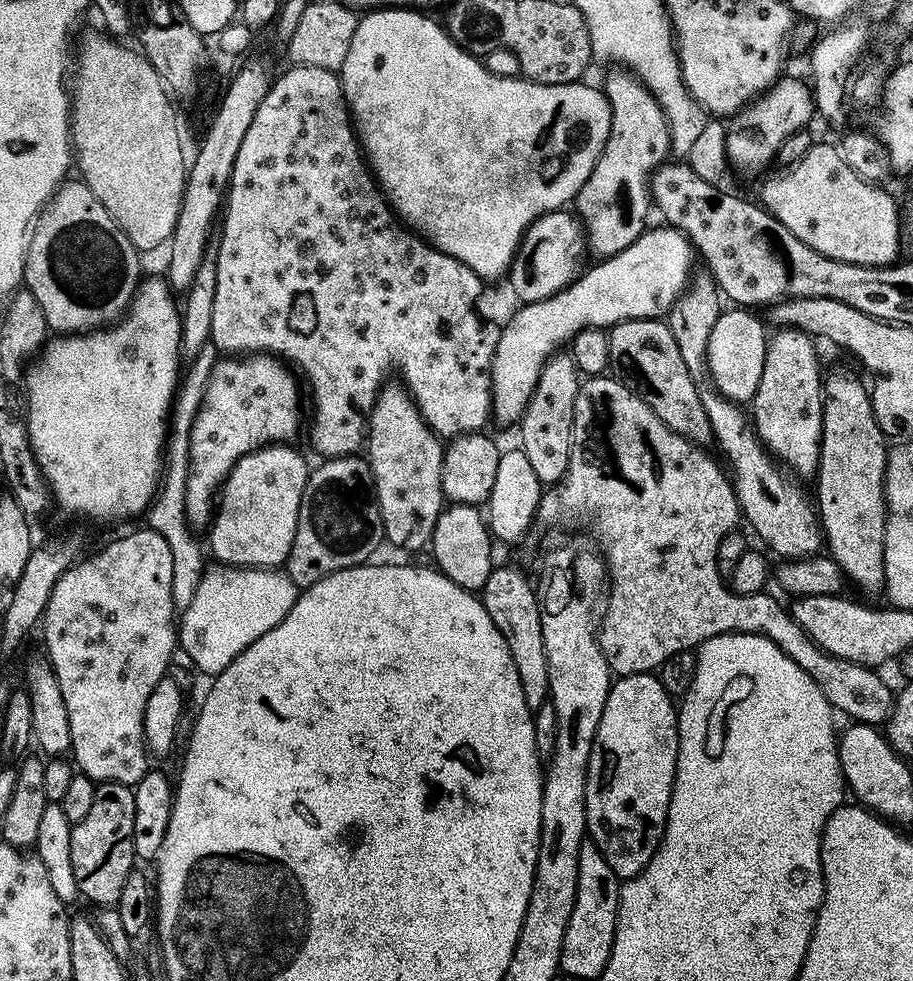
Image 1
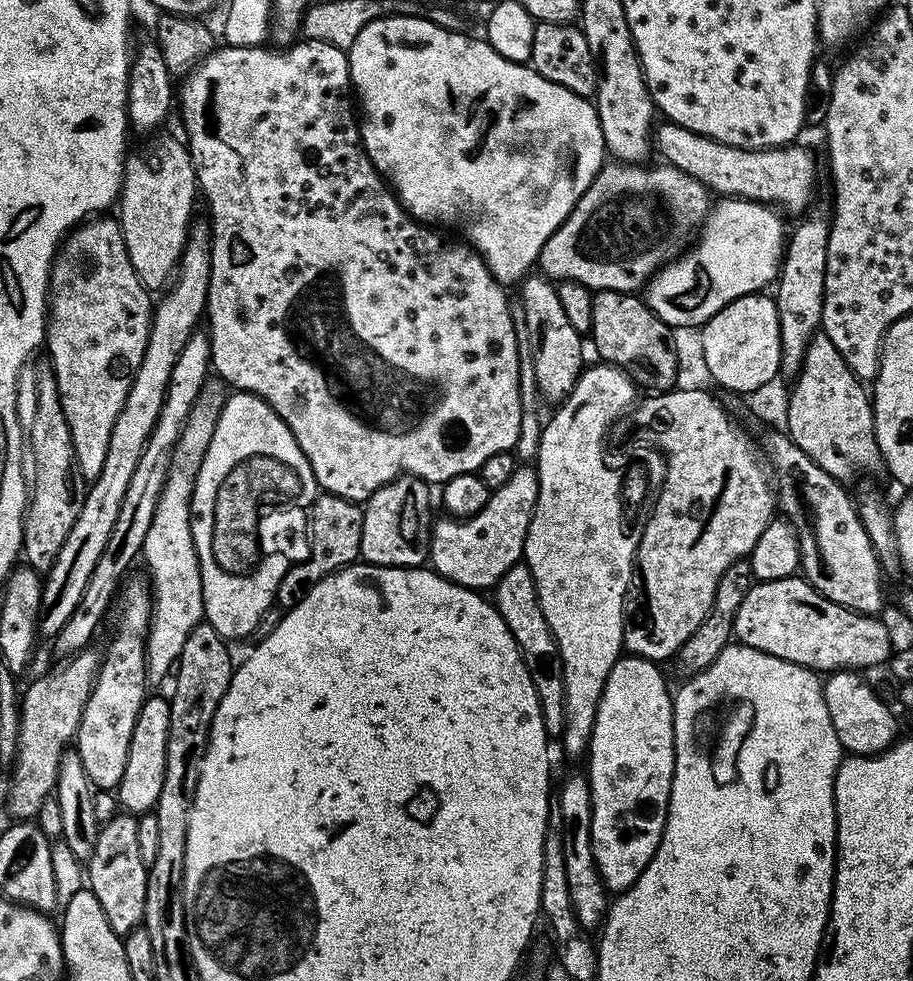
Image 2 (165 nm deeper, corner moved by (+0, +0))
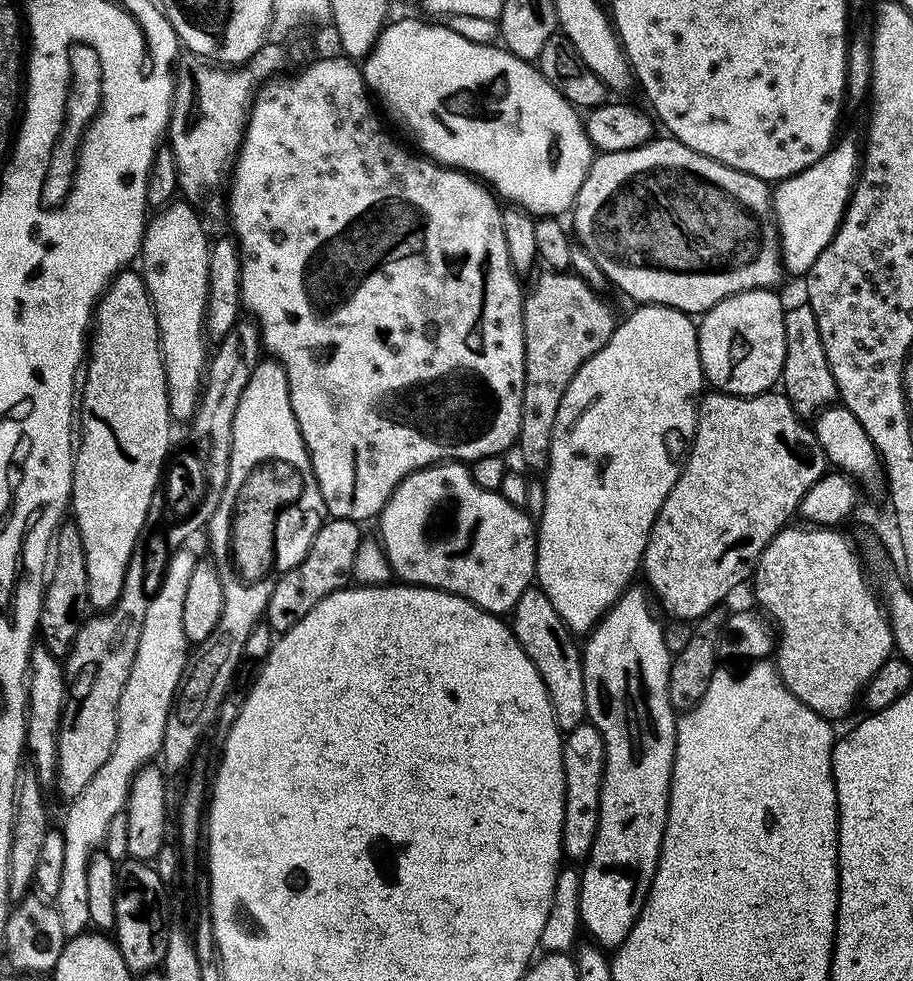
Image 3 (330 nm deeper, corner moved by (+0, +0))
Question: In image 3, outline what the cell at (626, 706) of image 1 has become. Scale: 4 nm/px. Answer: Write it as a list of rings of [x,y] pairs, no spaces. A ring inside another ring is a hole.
[[[630,586],[624,591],[618,603],[587,633],[585,640],[588,641],[582,644],[587,719],[602,734],[606,762],[600,787],[598,830],[594,846],[580,873],[580,922],[583,931],[588,931],[593,936],[589,937],[605,950],[619,948],[626,934],[630,934],[644,901],[648,899],[668,821],[668,799],[676,757],[678,716],[668,697],[672,656],[664,641],[664,628],[652,613],[649,593],[643,587],[636,587]]]

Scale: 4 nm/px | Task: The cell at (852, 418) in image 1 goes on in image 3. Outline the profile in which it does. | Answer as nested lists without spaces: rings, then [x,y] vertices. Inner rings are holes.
[[[800,302],[784,313],[786,326],[786,358],[780,375],[783,395],[788,397],[797,416],[815,417],[817,412],[837,403],[834,374],[830,374],[830,362],[826,362],[826,350],[822,346],[822,334],[818,334],[818,318],[807,302]]]

